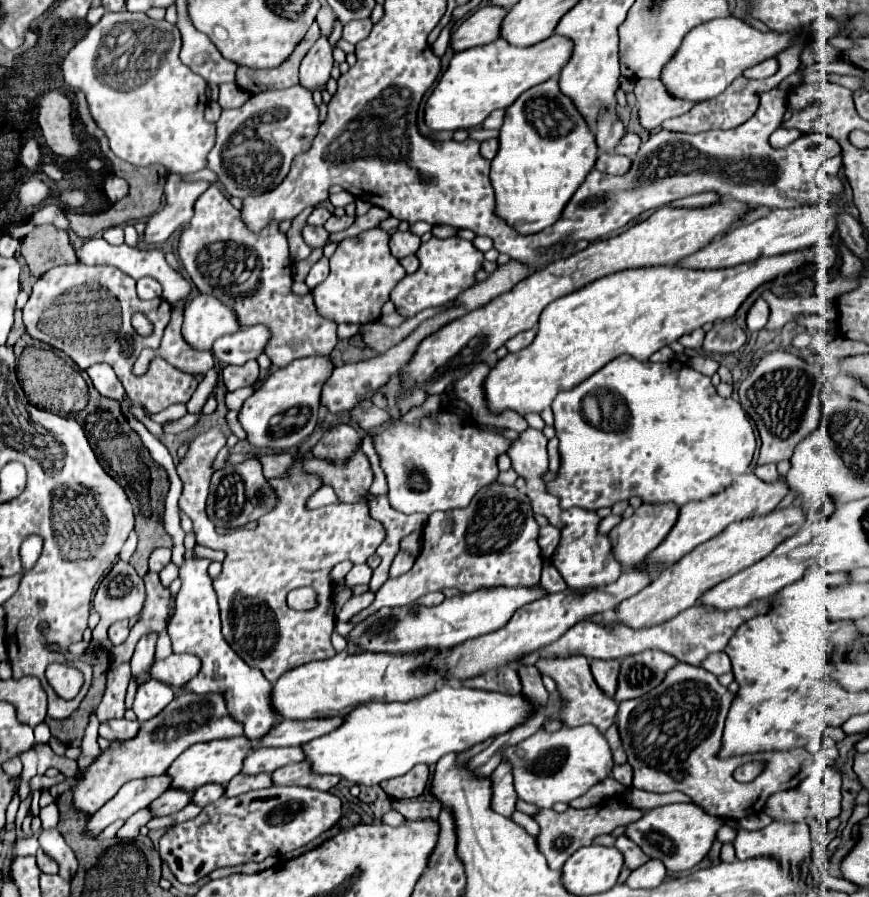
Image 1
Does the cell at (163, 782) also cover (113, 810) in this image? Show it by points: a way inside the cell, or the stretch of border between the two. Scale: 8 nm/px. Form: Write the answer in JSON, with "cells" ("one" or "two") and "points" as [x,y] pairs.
{"cells":"one","points":[[130,803]]}

